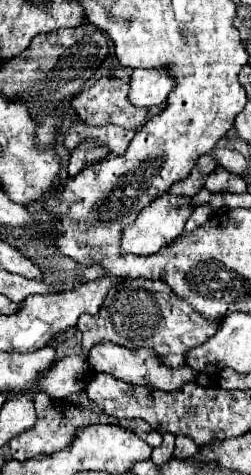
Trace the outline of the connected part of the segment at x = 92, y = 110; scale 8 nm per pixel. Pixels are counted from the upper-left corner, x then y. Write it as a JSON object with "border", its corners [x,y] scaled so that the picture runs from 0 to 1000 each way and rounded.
{"border":[[[462,143],[430,160],[382,168],[375,181],[359,181],[327,198],[295,202],[279,223],[295,227],[303,244],[319,244],[351,265],[462,261],[462,265],[486,265],[486,269],[510,269],[510,274],[550,274],[582,257],[590,232],[542,227],[534,219],[518,219],[510,185],[518,185],[518,156],[494,143]]]}

